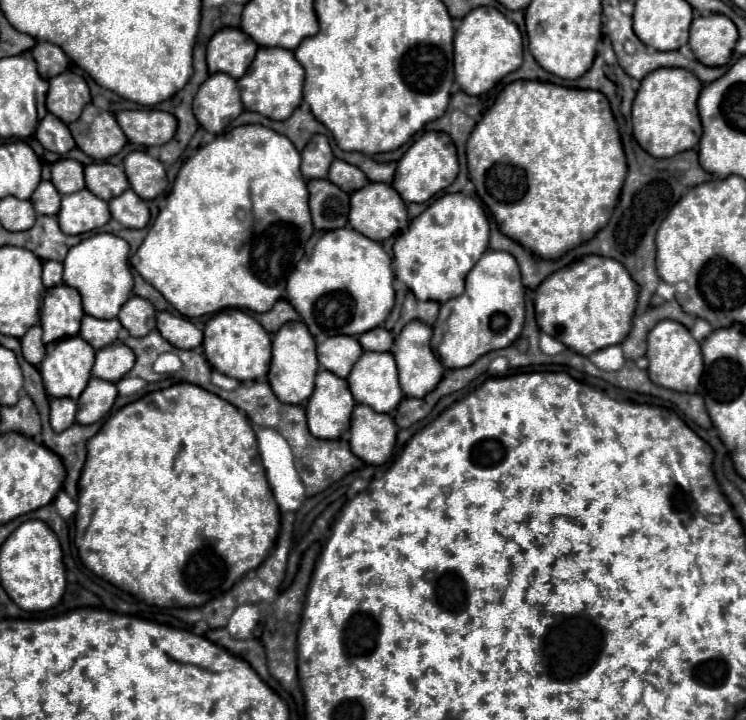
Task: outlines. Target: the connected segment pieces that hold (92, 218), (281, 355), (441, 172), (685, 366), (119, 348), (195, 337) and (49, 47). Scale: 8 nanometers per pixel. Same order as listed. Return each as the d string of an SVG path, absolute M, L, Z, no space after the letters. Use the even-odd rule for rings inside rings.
M84 188L80 192L62 196L58 222L64 234L84 234L104 226L108 220L110 220L108 202L98 198L90 190Z
M304 322L284 324L272 338L272 364L268 372L270 386L280 402L302 404L314 392L314 376L318 372L316 360L316 342L314 336L306 330Z
M424 132L400 158L392 186L404 202L426 202L440 190L448 188L458 174L458 156L452 138L446 132Z
M662 320L650 330L646 358L650 362L648 374L654 384L660 384L676 392L696 392L702 370L704 370L704 360L702 360L700 344L692 338L692 334L680 322Z
M114 342L96 352L92 376L108 382L118 382L122 376L126 376L126 372L132 366L134 366L134 352L126 344Z
M158 312L158 332L166 338L172 346L180 350L192 350L203 342L203 332L190 320L183 316L176 316L170 312Z
M38 42L32 48L32 58L36 60L38 74L44 80L50 80L68 70L68 56L62 52L60 46L54 46L52 42Z

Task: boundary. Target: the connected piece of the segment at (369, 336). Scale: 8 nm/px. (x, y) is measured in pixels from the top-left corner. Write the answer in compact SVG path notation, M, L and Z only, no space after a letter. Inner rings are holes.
M378 326L378 328L374 328L374 330L368 330L366 334L360 334L360 336L358 336L358 342L362 344L364 350L388 352L390 346L392 346L392 342L394 342L394 338L392 338L392 334L390 334L386 328Z

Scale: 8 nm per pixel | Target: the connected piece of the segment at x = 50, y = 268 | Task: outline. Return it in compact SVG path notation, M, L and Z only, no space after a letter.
M54 260L44 262L42 280L44 280L44 286L46 286L46 288L62 284L62 262L54 262Z

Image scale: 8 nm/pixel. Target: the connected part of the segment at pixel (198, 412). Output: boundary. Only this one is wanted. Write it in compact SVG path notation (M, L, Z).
M180 382L170 388L146 394L144 398L132 404L126 404L124 408L114 412L104 422L100 432L94 434L94 438L90 438L88 442L88 458L86 458L86 466L82 470L80 484L78 484L78 512L76 512L76 538L74 538L80 560L88 570L116 584L118 588L128 590L130 594L144 600L146 604L164 606L164 608L202 606L208 600L228 592L236 580L240 580L246 572L256 570L264 562L264 558L270 554L270 550L276 544L278 528L280 528L280 510L268 486L266 470L258 454L256 436L246 414L242 414L236 406L232 406L230 402L222 400L220 396L200 386Z

